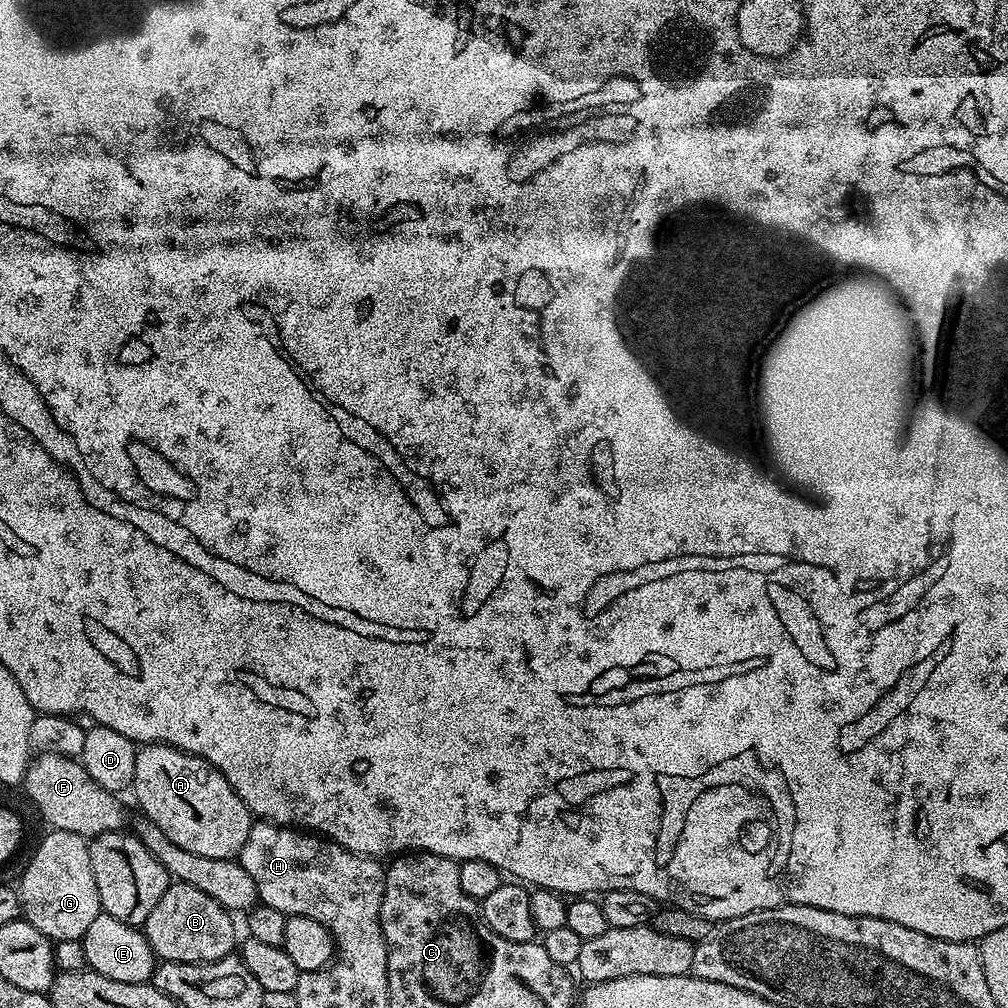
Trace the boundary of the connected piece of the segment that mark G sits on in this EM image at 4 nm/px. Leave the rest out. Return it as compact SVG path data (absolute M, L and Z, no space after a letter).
M49 831L49 836L40 840L36 853L28 860L24 873L18 883L18 903L23 919L28 920L43 936L55 942L57 940L80 940L86 930L90 930L90 922L102 915L98 885L94 883L94 870L90 870L90 850L88 840L73 832Z

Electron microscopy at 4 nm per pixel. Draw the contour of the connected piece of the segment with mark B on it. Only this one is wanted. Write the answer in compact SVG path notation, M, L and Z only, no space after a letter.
M172 882L169 883L166 894L162 894L158 906L150 910L150 918L146 918L142 931L150 942L152 953L156 955L157 961L205 964L233 955L238 939L236 940L236 924L232 918L234 918L233 913L220 905L210 894L203 893L194 885Z

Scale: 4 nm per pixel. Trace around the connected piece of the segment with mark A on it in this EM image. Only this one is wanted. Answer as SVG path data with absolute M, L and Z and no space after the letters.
M145 744L136 754L131 791L136 792L136 800L140 803L139 811L148 816L175 845L184 850L202 854L207 858L235 860L239 857L242 846L246 846L246 838L252 829L254 817L242 802L242 798L234 794L224 775L201 756L191 756L188 752L172 748L168 744Z

